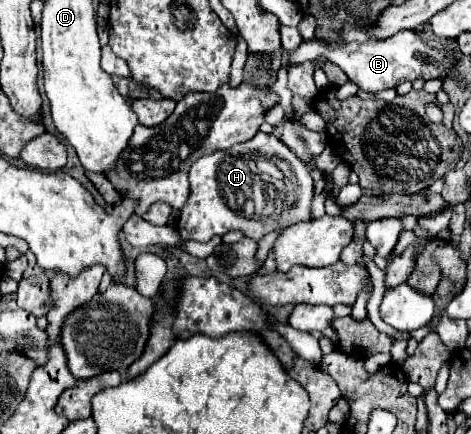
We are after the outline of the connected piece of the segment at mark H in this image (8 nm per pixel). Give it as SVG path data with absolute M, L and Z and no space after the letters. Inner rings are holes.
M259 132L249 142L199 158L191 166L189 182L191 182L191 194L187 204L181 208L181 218L177 224L177 232L181 234L183 240L207 242L215 234L223 236L229 230L243 230L249 238L261 240L267 232L273 230L273 226L283 228L283 226L291 226L311 218L309 212L311 212L311 200L313 200L313 180L309 176L309 170L295 152L291 152L285 144L281 144L281 138L275 134ZM255 190L257 194L263 194L261 210L259 210L259 198L255 198Z

